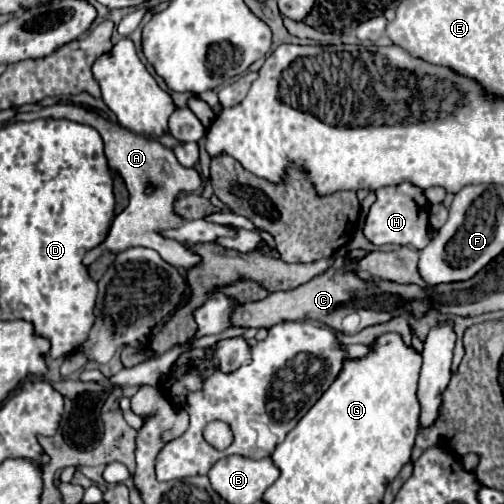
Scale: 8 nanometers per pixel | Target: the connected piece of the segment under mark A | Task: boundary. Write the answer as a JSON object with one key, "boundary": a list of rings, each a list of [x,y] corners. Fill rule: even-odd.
{"boundary":[[[56,103],[56,105],[44,107],[40,111],[22,111],[22,113],[14,115],[10,119],[10,123],[34,121],[34,119],[40,119],[40,117],[68,119],[68,121],[76,121],[76,123],[94,127],[102,135],[102,139],[104,139],[104,153],[106,153],[106,159],[108,159],[108,167],[122,177],[122,181],[126,183],[128,195],[130,195],[128,207],[122,209],[114,217],[112,227],[110,227],[106,239],[100,245],[92,247],[84,255],[84,265],[94,263],[104,253],[122,253],[124,249],[130,249],[130,247],[154,249],[156,253],[160,253],[160,257],[164,257],[164,261],[168,261],[170,265],[176,265],[178,269],[180,267],[188,269],[188,267],[192,267],[194,263],[200,261],[200,257],[196,257],[196,255],[192,255],[188,251],[188,243],[180,243],[180,241],[174,241],[174,239],[164,239],[158,233],[162,229],[170,229],[170,227],[180,227],[182,225],[182,219],[174,215],[172,205],[174,205],[174,201],[176,201],[176,197],[178,197],[180,191],[192,191],[192,189],[198,189],[200,187],[202,181],[200,181],[200,175],[198,175],[196,169],[182,167],[176,161],[172,149],[164,147],[158,139],[148,139],[144,135],[132,133],[132,131],[128,131],[128,129],[116,125],[116,123],[110,123],[110,121],[102,119],[96,111],[86,109],[86,107],[80,107],[80,105],[72,105],[72,103]],[[164,163],[170,163],[172,177],[168,177],[162,171],[162,165]],[[148,187],[152,187],[152,193],[146,193]]]}

